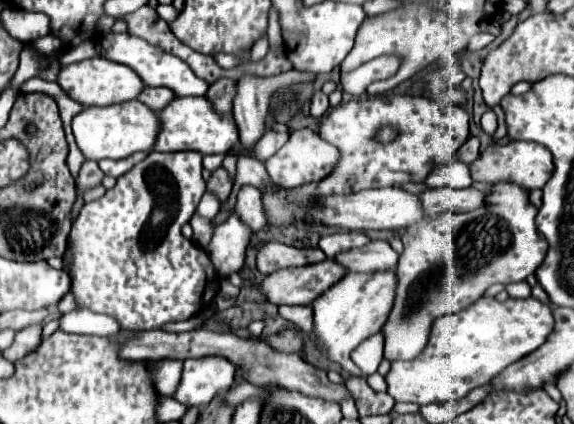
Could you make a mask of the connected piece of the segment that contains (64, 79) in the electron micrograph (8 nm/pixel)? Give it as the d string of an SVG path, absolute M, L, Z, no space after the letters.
M101 56L77 62L77 64L69 64L63 66L59 72L59 86L79 104L83 106L111 106L111 104L123 104L129 100L135 100L145 84L143 80L137 76L137 72L133 72L129 66L125 64L117 64L111 60L105 60Z

